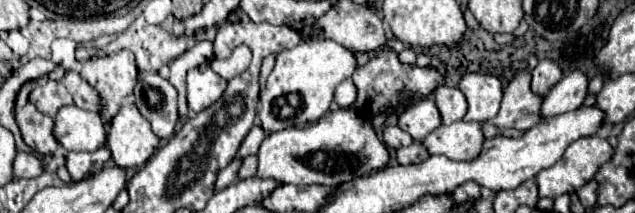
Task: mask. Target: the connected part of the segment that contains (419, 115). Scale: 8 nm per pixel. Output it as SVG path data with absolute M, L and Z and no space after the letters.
M432 97L420 99L410 103L400 115L398 115L398 127L408 131L414 141L424 141L426 135L442 125L440 111Z

